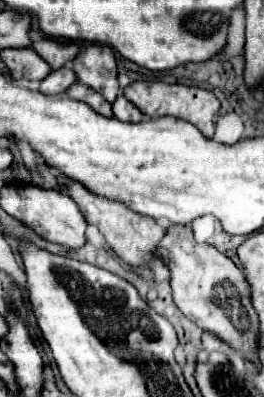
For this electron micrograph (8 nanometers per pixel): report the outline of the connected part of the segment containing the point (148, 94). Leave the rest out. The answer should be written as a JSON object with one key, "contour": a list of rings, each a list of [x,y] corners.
{"contour":[[[133,82],[123,88],[123,94],[137,106],[141,112],[145,112],[151,118],[161,116],[175,116],[181,120],[191,122],[197,126],[205,136],[213,138],[215,132],[215,116],[219,112],[219,100],[213,92],[197,86],[185,86],[185,84],[165,84],[165,82]]]}

